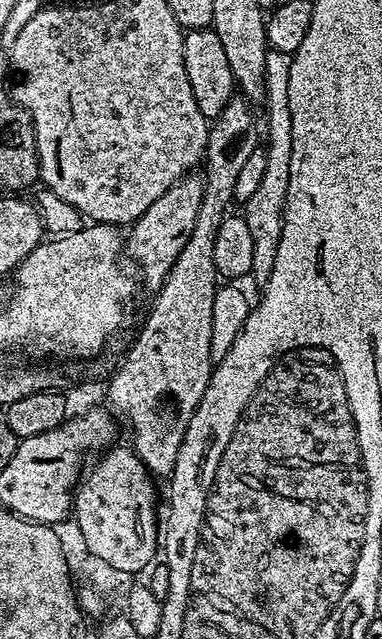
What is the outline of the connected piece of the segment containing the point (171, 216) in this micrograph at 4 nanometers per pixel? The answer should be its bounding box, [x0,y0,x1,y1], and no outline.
[124,174,204,290]

